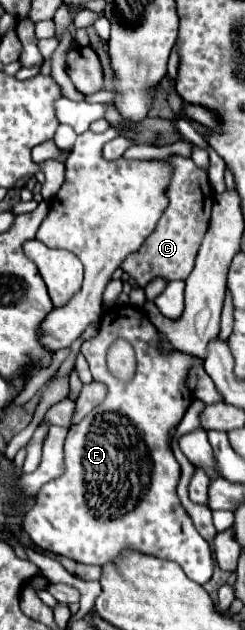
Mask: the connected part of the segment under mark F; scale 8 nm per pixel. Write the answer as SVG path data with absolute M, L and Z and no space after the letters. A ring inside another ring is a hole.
M115 305L107 309L99 323L99 335L85 341L81 345L81 353L91 367L93 379L105 383L109 393L99 407L83 417L83 421L69 427L65 439L65 473L39 489L35 507L29 509L23 519L23 529L43 549L65 555L79 563L107 565L107 561L115 561L125 549L129 549L165 561L175 561L191 581L201 585L207 583L213 575L211 547L199 535L193 519L179 501L177 483L181 477L181 465L169 447L169 433L181 423L193 399L193 393L187 387L189 371L191 367L203 365L203 359L179 349L163 351L157 327L141 309L133 305ZM117 339L129 341L137 355L137 371L129 383L115 379L105 363L107 349Z

